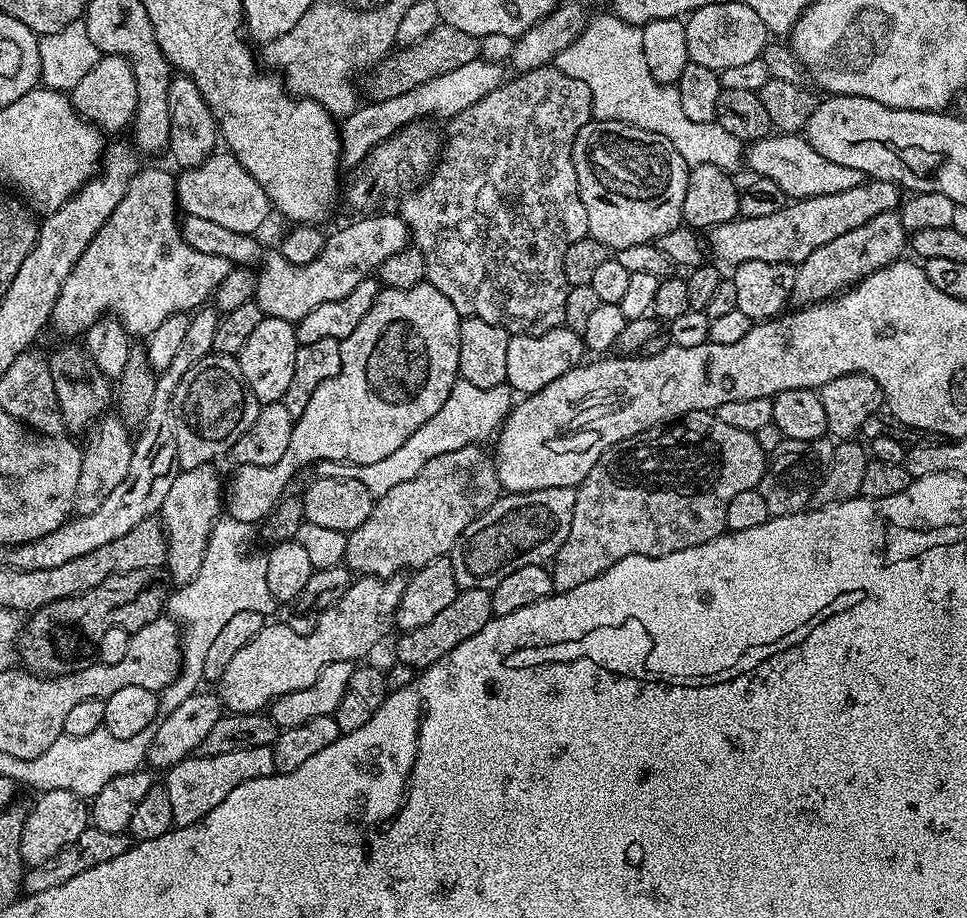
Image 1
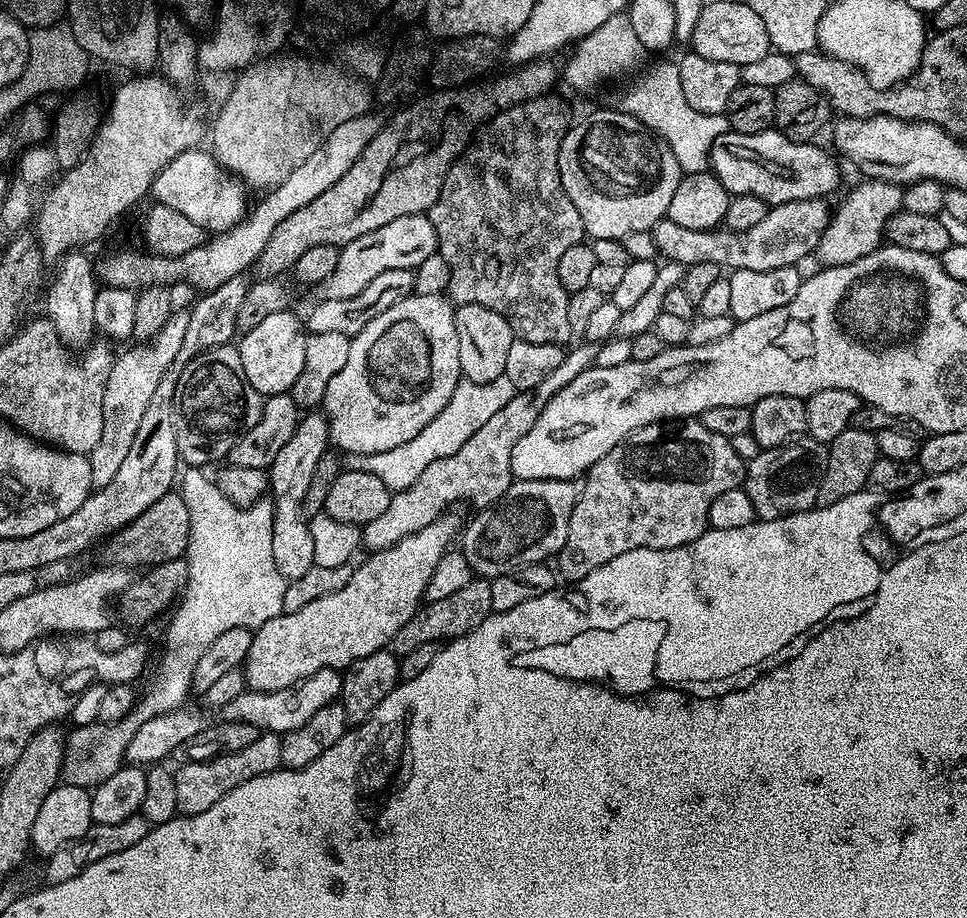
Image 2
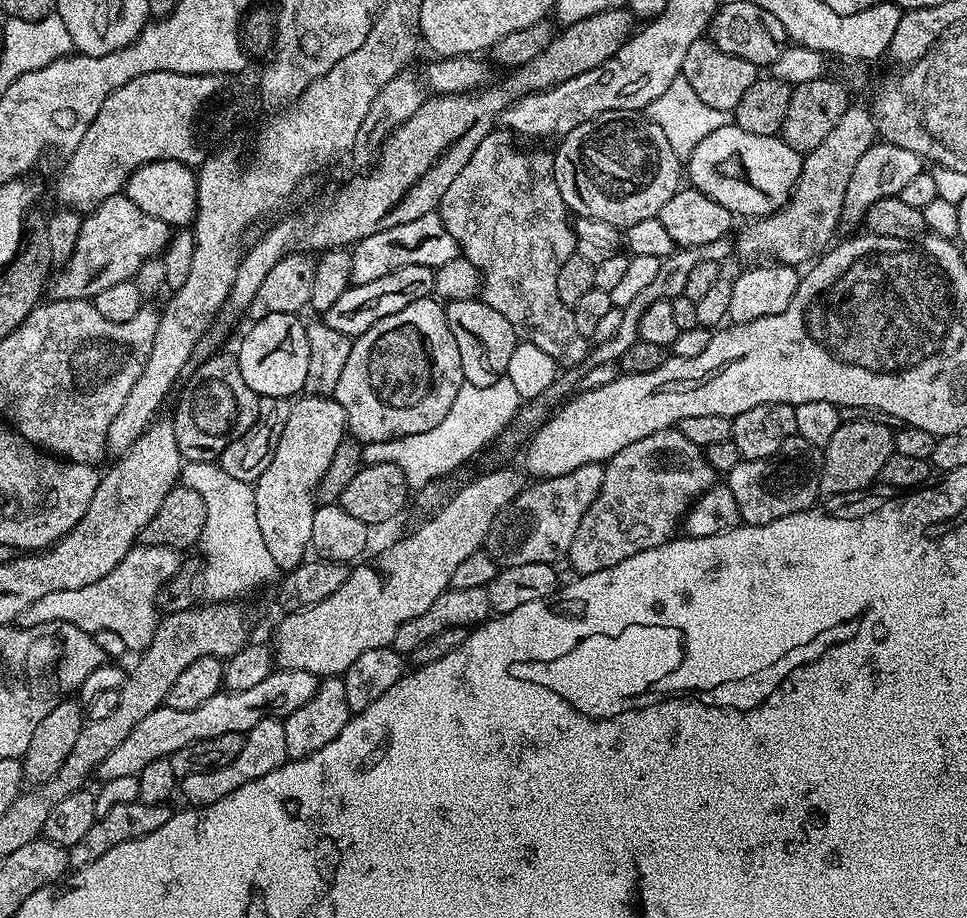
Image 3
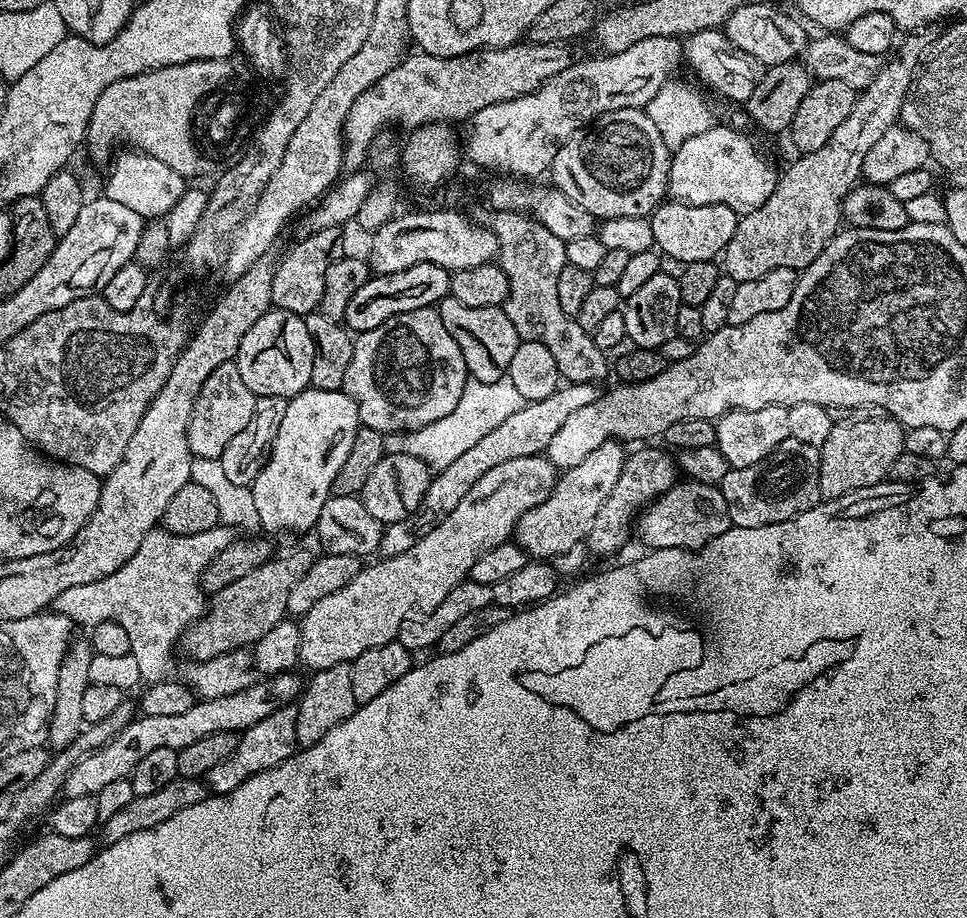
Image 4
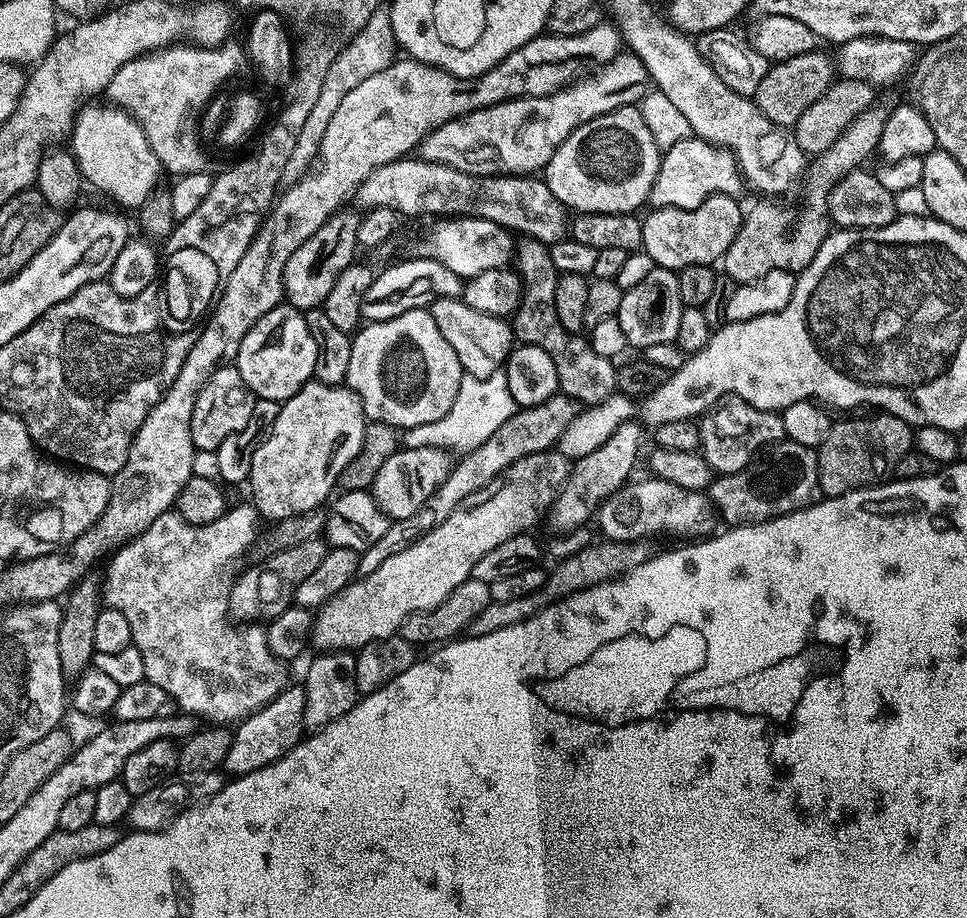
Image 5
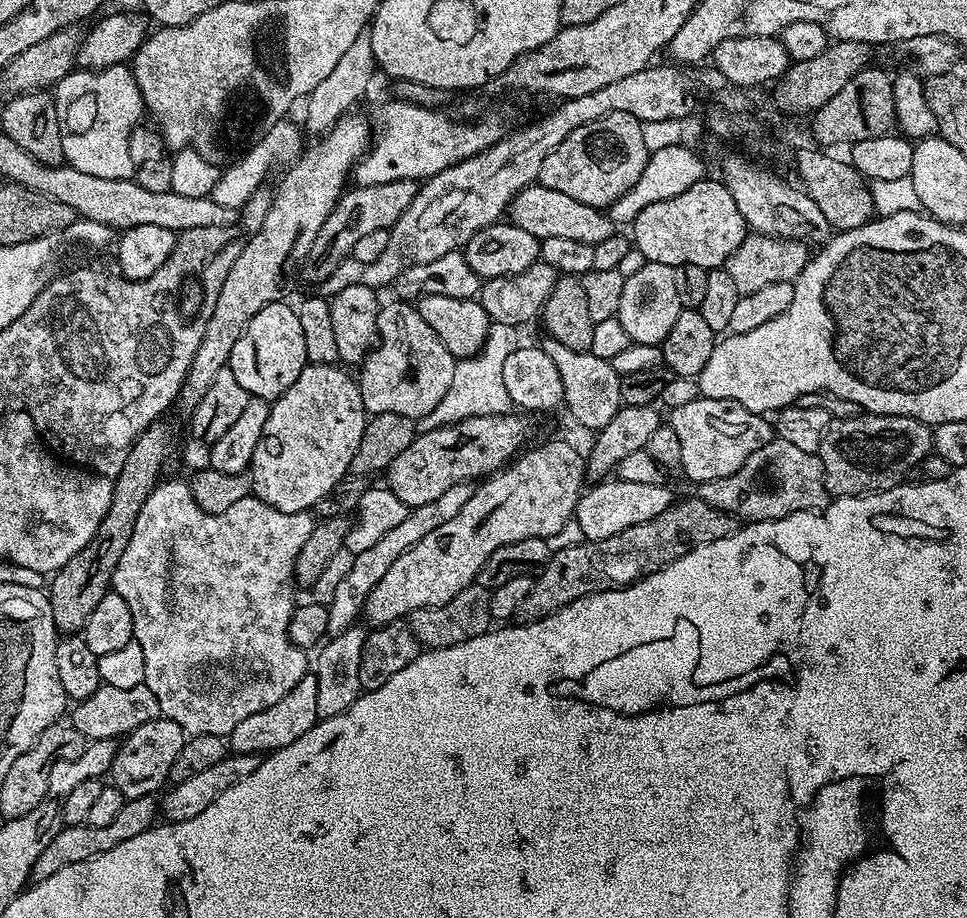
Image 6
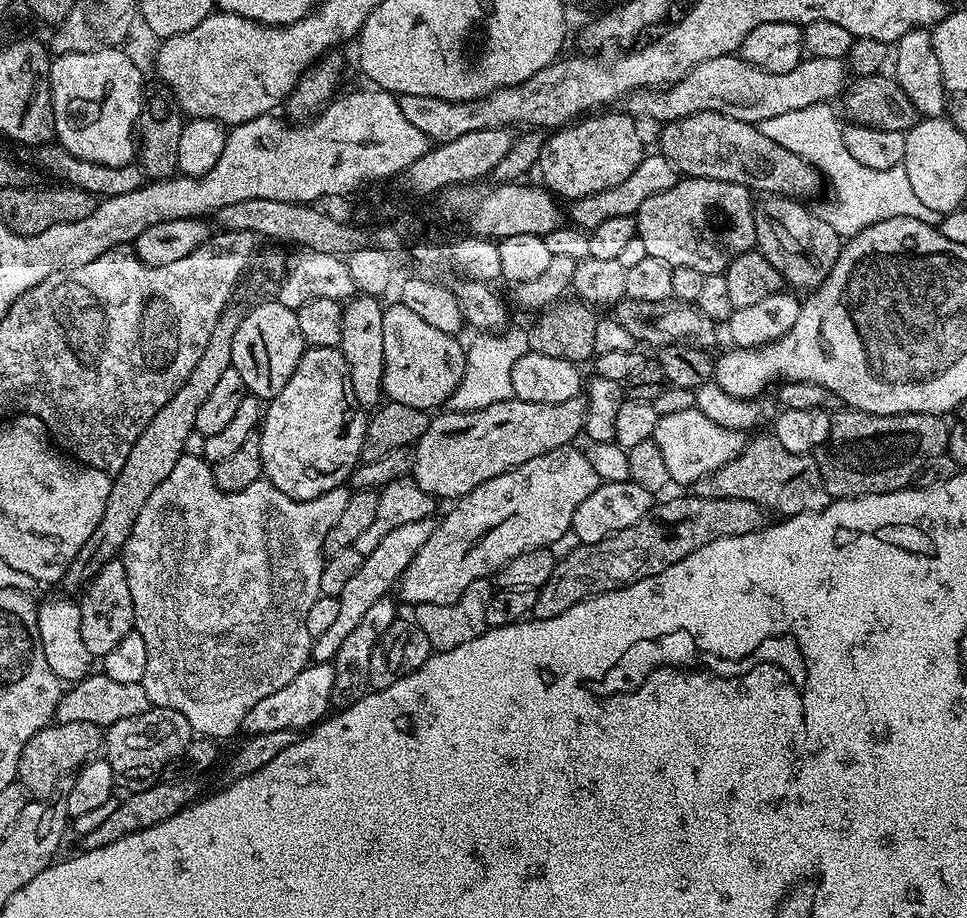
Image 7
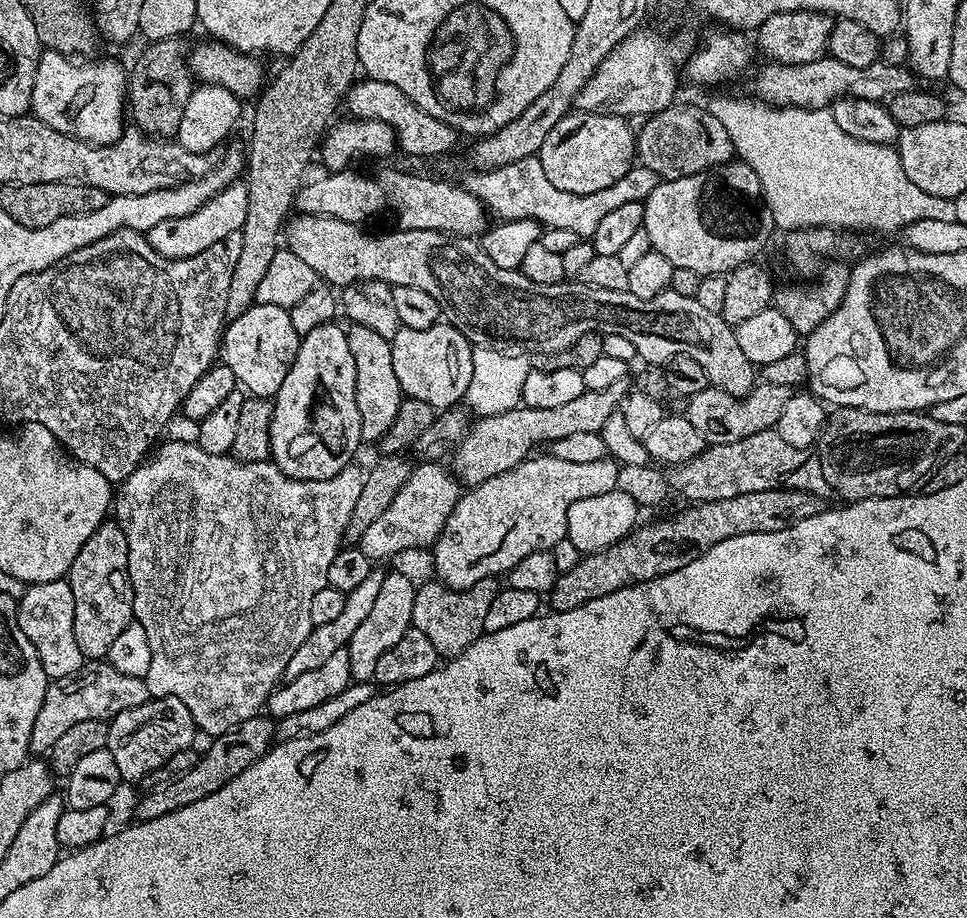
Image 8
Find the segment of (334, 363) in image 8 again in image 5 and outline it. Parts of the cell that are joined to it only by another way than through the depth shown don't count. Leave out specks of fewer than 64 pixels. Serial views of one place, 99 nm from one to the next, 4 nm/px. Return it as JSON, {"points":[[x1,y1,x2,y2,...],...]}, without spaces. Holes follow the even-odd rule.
{"points":[[309,382,298,390,298,394,283,401,278,418,274,418,271,428,254,450,254,462,246,481,247,487,252,487,250,500,257,513,265,521,277,522,321,507,325,503,323,500,327,501,333,495,332,487,337,487,342,470,346,470,350,458,358,454,365,423,362,402,358,394,347,386]]}

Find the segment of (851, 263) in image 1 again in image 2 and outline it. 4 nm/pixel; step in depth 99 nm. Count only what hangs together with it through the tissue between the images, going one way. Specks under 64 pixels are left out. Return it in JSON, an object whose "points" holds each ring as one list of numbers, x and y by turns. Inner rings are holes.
{"points":[[886,180,863,181,840,206,835,207,834,215,829,219,826,230,818,242,814,256,825,268,842,266,850,262,858,262,858,258,866,258,875,248,881,247,886,240,886,229,890,218,904,206,904,188,899,184,891,184]]}

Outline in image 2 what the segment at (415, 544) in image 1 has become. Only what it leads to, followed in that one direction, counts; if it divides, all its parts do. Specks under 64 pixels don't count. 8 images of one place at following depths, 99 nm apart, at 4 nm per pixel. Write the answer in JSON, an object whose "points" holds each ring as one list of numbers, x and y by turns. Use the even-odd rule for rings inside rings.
{"points":[[587,342,577,344,580,344,577,348,569,347,565,351,564,360,558,370,554,370,554,374,542,378,538,386,512,396,510,402,506,402,506,406,502,406,502,410,498,410,498,414,494,414,494,418,490,418,490,422,486,422,486,426,482,426,482,430,478,430,478,434,474,434,474,438,470,438,466,446,462,446,462,450,458,450,450,458,432,462,422,472,422,478,414,482,414,486,395,493,390,506,386,506,386,514,378,514,374,522,363,525,363,547,368,548,369,553,386,550,402,542,407,536,418,534,420,530,430,526,451,509,448,508,451,504,456,504,459,500,469,500,470,503,477,504,475,507,480,510,497,504,514,483,512,455,514,446,518,446,518,438,522,438,522,434,529,432,530,426,538,422,538,414,546,410,546,402,550,402,552,396,558,394,558,390,574,382,578,374,596,363,600,345]]}

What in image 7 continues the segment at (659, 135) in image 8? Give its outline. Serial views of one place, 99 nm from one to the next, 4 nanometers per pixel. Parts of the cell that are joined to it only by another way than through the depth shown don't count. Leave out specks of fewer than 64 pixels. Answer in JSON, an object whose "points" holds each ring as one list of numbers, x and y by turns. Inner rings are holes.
{"points":[[703,112,702,114,690,114,686,118,667,121,661,127,658,141,659,155,664,156,676,167,681,177,706,178,718,182,734,182,746,186,753,193,768,192,772,196,787,196,789,198,805,198,822,188,822,177,813,164,808,164,798,154,778,146,766,134,760,132,755,124,738,122,738,118,726,118,726,114,717,112]]}

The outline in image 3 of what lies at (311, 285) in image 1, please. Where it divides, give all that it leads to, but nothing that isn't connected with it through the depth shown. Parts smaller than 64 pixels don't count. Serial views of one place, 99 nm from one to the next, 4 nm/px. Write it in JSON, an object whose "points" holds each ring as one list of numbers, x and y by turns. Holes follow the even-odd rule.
{"points":[[435,211,426,214,424,217,415,218,410,222,402,222,400,225,390,226,380,233,370,234,362,238,351,249,352,254,352,284,365,284,374,282,374,278,382,278,402,266,426,266,433,270,441,268,446,262,457,259,458,249,456,239,446,230,446,226,440,221]]}

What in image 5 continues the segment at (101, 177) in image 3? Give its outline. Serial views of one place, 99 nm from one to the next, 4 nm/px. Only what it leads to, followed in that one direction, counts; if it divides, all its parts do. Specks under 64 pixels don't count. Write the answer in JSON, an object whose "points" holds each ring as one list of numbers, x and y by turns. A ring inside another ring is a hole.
{"points":[[172,42,165,48,158,48,155,52,136,56,126,62,118,70,118,74,110,78,106,89,107,99,126,109,140,123,150,142,152,153,160,159,161,169,165,173,172,172,173,177,194,172,210,172,210,165,204,161,204,156,200,156,200,148,196,148,196,112,200,112,200,104,208,100,208,92,212,92,212,88,220,84,220,76,224,76,224,72,228,72,228,64,232,64,231,54,220,52,215,46,191,48,190,45,182,43,184,42]]}

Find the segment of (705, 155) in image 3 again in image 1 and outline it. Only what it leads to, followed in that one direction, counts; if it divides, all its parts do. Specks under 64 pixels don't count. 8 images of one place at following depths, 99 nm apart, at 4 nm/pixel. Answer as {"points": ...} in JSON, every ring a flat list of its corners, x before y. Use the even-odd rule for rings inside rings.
{"points":[[769,134,763,140,757,140,747,149,746,164,749,164,755,175,771,178,778,182,789,198,803,198,806,196,821,196,822,194,842,194,842,190,854,190,854,186,864,183,866,177,862,170,854,170,851,166,838,166,838,162,830,162,830,158,822,158,814,146,808,144,807,139,800,134]]}

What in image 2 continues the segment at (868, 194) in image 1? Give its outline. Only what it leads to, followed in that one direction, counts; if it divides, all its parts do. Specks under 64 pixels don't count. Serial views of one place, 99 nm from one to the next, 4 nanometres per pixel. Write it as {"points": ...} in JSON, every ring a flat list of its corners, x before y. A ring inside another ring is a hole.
{"points":[[824,198,799,200,769,207,766,218,741,232,727,230,689,230,678,222,662,219,651,234,656,240,656,251,664,260,673,260,682,265,698,262,714,262,720,269,778,270,799,265,799,260,811,257,826,230,830,219,829,201]]}

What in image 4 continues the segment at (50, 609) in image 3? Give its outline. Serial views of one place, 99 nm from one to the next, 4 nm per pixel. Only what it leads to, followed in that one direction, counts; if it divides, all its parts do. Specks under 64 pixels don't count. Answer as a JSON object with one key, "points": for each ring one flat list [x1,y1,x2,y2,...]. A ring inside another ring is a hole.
{"points":[[217,526,202,534,189,536,153,530,142,542,142,546,134,550,132,557,121,568,114,570,114,574,86,586,70,586,70,590,62,590,62,594,58,594,50,605,51,611,70,618,76,626,118,622,118,626,122,626,122,630,126,630,126,635,130,638,130,652,134,658,138,658,141,677,152,682,163,681,172,664,172,648,174,652,180,637,184,635,184,629,204,615,206,593,201,588,200,573,220,551,226,550,232,543,232,532,233,529,228,526]]}

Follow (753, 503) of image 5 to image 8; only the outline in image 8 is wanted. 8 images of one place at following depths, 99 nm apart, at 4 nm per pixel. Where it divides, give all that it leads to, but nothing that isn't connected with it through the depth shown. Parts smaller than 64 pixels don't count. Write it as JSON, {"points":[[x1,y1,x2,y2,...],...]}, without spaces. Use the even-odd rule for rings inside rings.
{"points":[[775,430,752,434,726,445,709,444,694,458,671,465,666,475,669,489,675,495,677,492,684,502,693,504,738,498,738,494,754,494,754,490,789,488,820,494,826,488,815,451,790,446]]}

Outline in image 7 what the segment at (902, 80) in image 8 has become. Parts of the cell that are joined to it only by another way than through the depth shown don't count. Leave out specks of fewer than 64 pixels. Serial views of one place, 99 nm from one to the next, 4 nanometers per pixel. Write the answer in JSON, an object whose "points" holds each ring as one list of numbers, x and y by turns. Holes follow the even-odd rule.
{"points":[[733,54,722,58,710,58,710,62,702,62,691,68,676,84,670,84,660,91,641,90,627,97,626,108,633,117,654,118,661,122,686,118,690,114,717,112,726,114,726,118,738,118,738,122,759,126,766,118,778,118,778,114,790,114,790,110,804,110,806,106,827,104,835,101,845,91,850,80,850,72,844,60,834,58,818,58,817,56,801,60,794,70,787,74,770,74,766,70,758,70]]}

